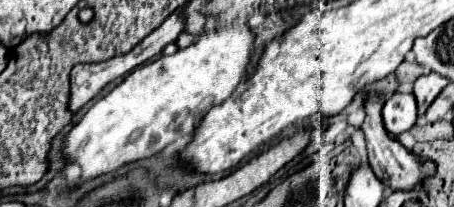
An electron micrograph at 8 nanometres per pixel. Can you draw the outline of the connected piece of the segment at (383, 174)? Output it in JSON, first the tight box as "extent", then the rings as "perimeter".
{"extent":[362,97,436,191],"perimeter":[[[368,97],[366,101],[366,119],[362,123],[362,129],[364,129],[364,135],[366,135],[366,149],[368,149],[368,161],[370,161],[370,167],[374,169],[376,177],[386,185],[390,187],[392,191],[412,191],[416,189],[420,183],[424,183],[426,177],[434,175],[436,171],[436,163],[432,159],[420,159],[414,151],[406,149],[404,145],[400,145],[384,127],[384,121],[382,121],[382,105],[378,103],[378,97]]]}

